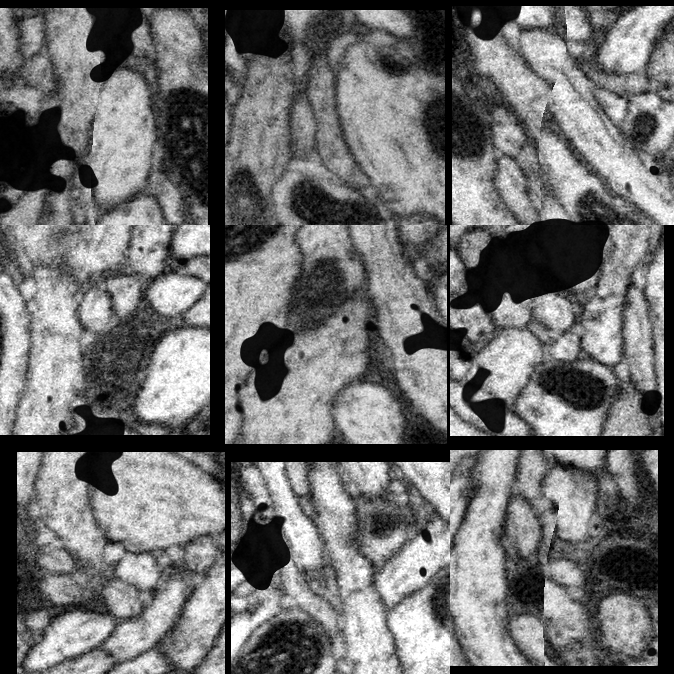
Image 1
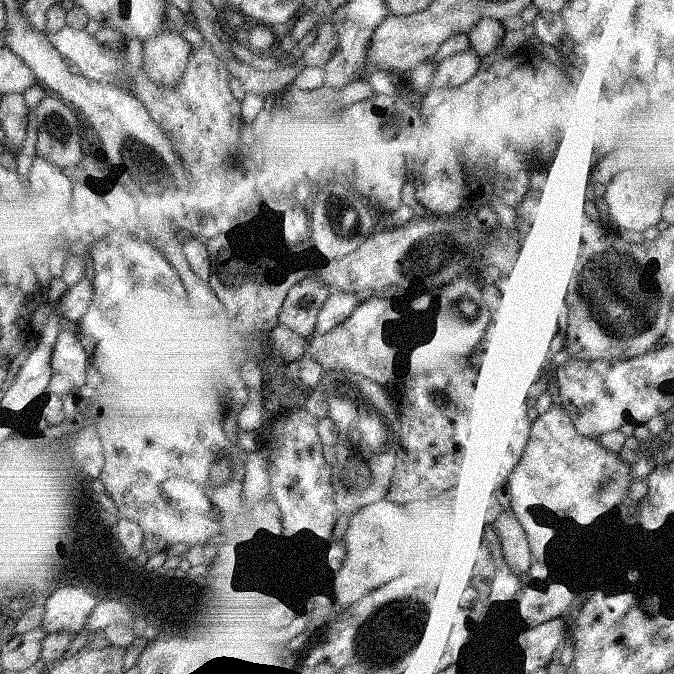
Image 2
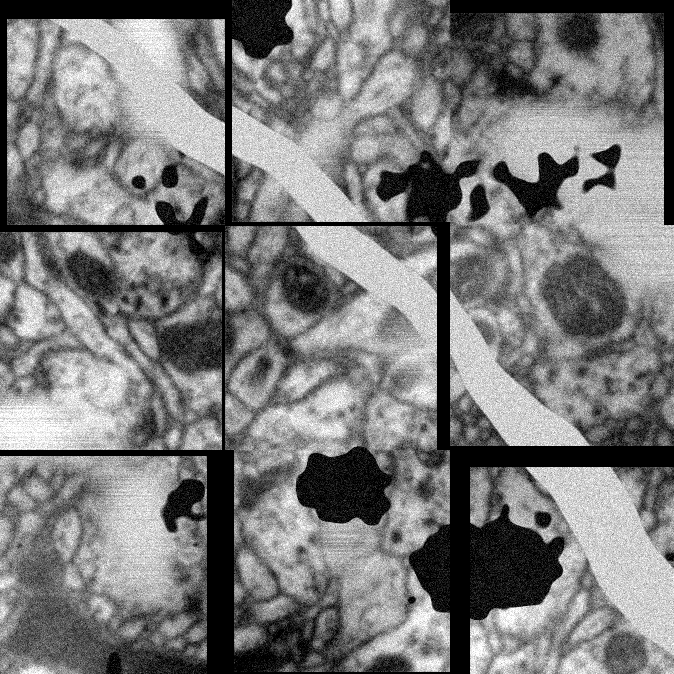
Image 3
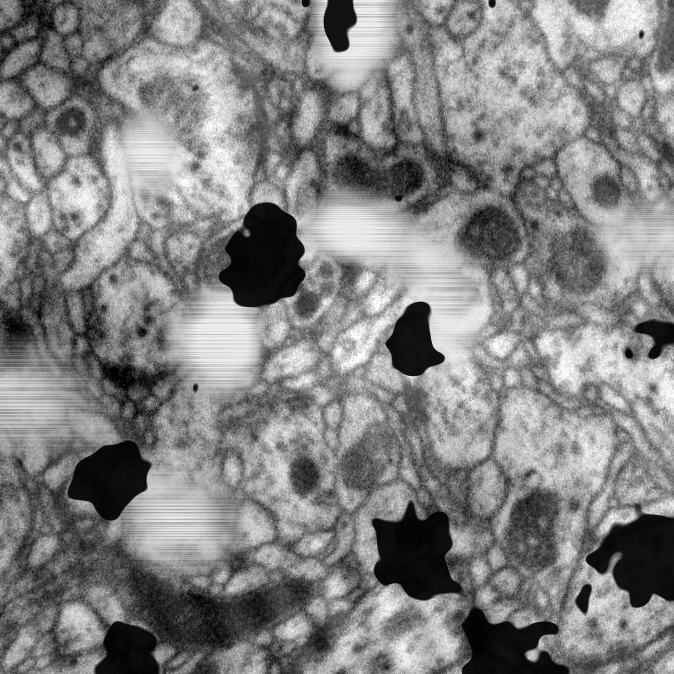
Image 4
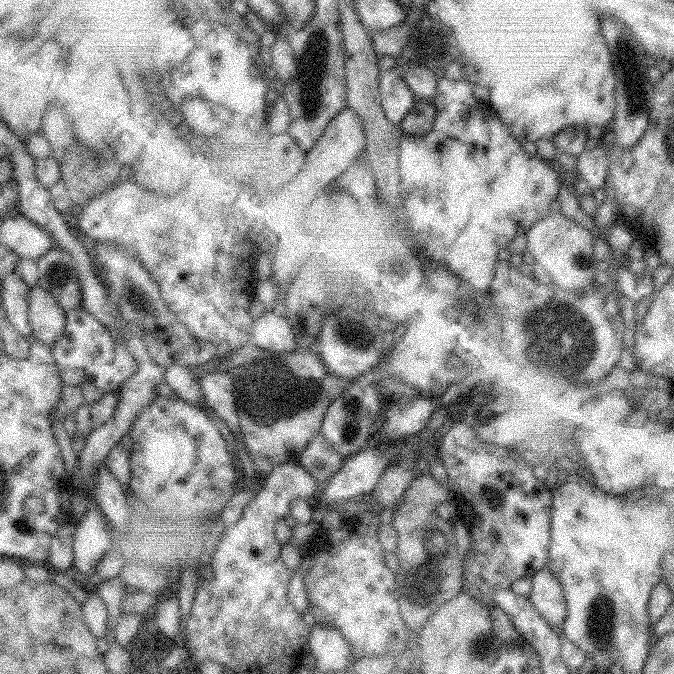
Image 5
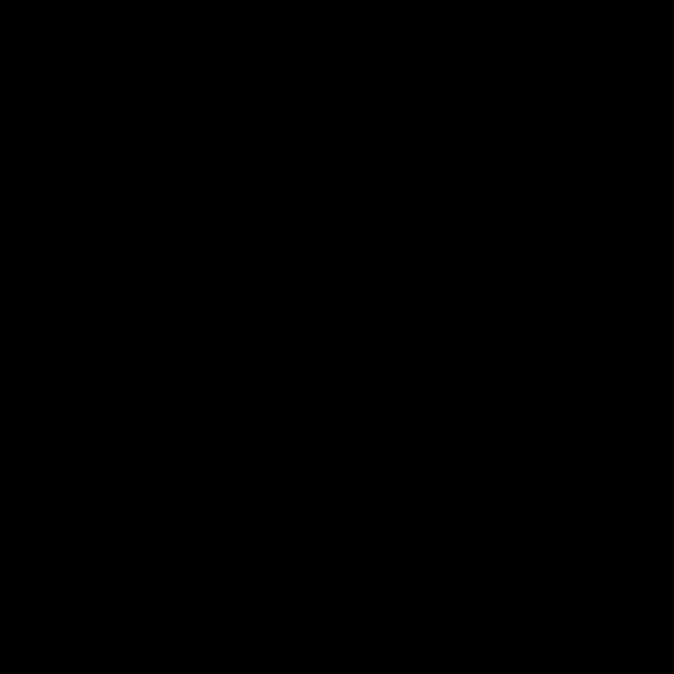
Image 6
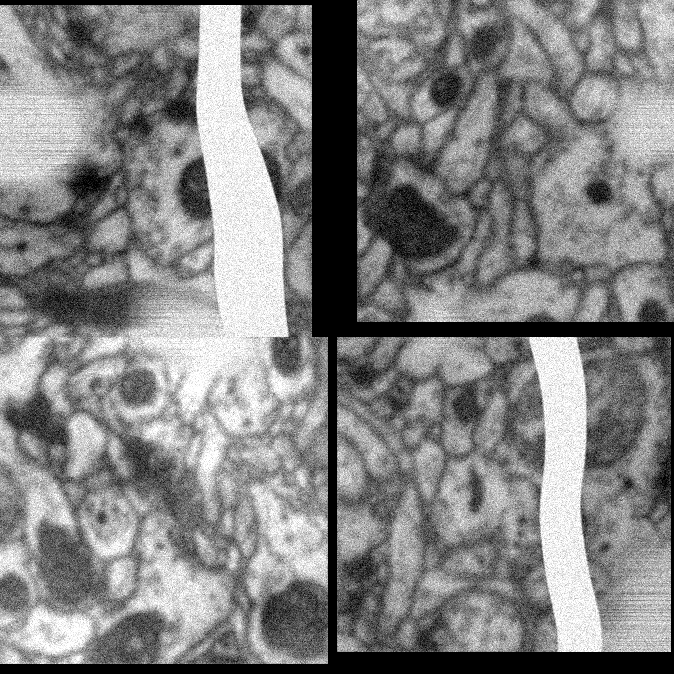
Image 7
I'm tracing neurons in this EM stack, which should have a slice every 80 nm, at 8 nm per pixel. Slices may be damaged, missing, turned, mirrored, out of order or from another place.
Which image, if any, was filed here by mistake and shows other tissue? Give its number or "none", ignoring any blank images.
1

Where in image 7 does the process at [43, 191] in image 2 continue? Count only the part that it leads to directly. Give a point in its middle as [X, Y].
[427, 401]

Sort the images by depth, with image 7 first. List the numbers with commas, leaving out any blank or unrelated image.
7, 4, 5, 3, 2

